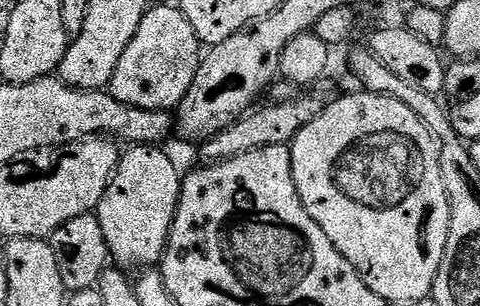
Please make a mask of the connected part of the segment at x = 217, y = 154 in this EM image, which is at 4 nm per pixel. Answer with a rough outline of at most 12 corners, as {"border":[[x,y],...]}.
{"border":[[299,96],[255,107],[201,145],[206,162],[289,146],[324,107]]}

